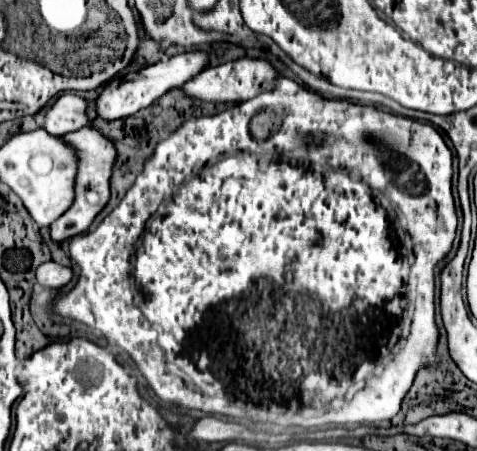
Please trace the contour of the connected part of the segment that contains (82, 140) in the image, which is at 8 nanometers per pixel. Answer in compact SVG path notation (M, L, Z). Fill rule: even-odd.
M83 127L79 131L63 135L63 143L71 143L71 147L77 153L77 179L75 179L75 201L63 213L59 219L55 219L49 227L49 235L53 241L63 241L73 235L85 233L87 227L93 223L95 215L107 205L109 201L109 177L111 177L111 167L115 161L115 149L113 143L103 137L99 131Z

